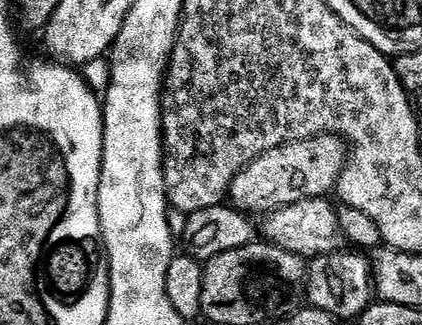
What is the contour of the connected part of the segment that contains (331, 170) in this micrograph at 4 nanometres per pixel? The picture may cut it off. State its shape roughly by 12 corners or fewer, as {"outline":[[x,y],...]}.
{"outline":[[341,137],[286,142],[230,182],[239,212],[262,216],[329,195]]}

